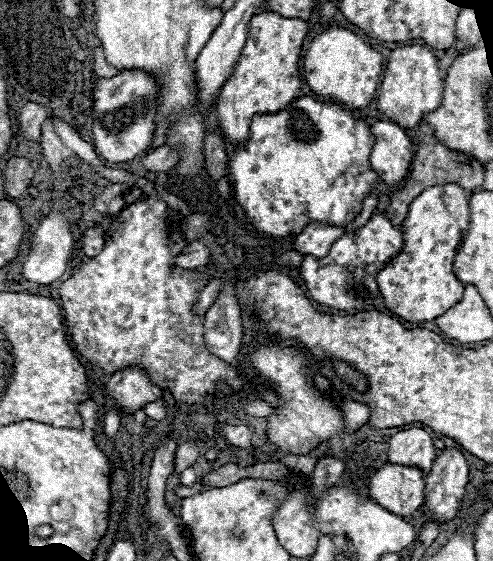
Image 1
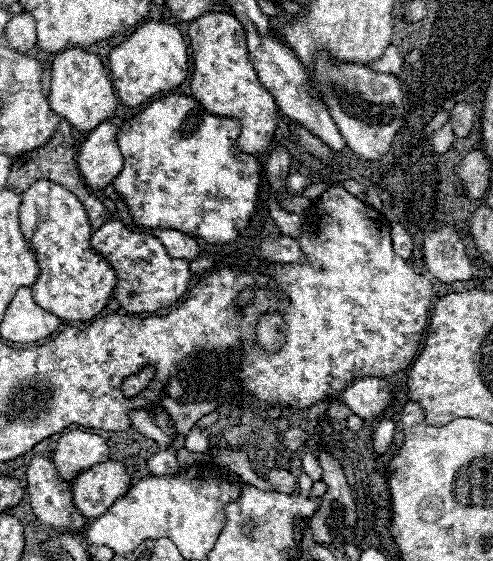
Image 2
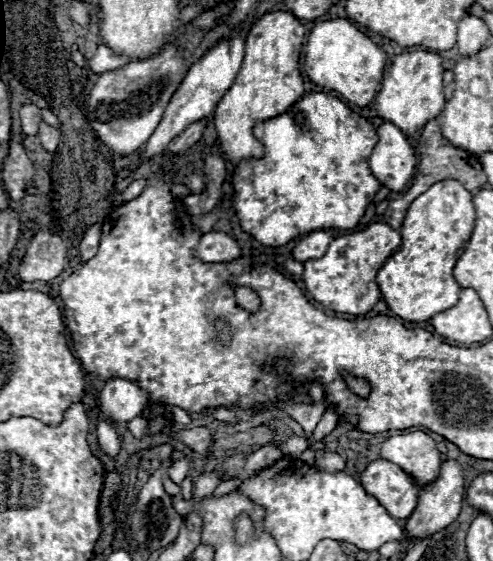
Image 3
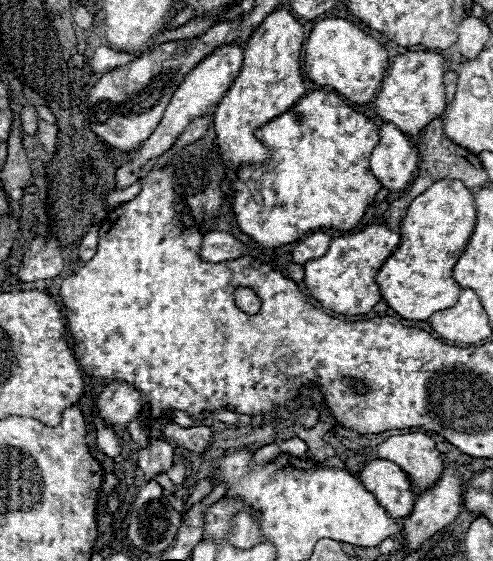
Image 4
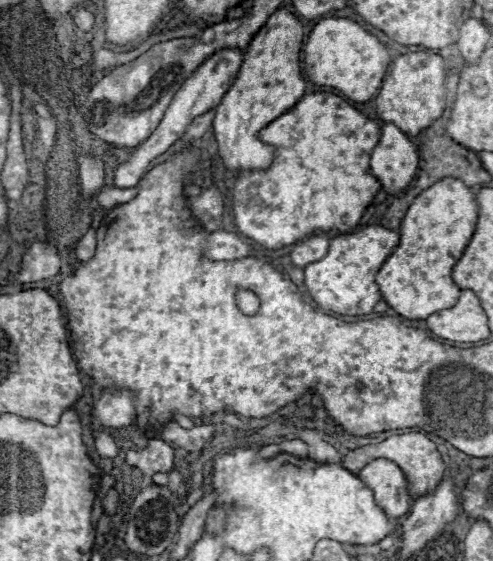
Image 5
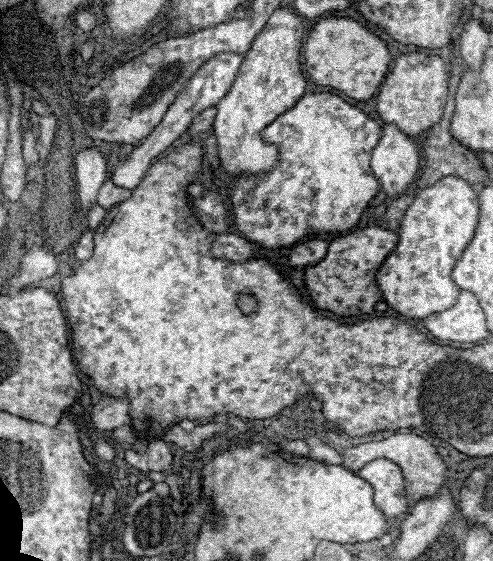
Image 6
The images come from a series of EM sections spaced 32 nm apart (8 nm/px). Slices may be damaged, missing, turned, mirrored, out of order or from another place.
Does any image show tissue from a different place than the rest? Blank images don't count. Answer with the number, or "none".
none

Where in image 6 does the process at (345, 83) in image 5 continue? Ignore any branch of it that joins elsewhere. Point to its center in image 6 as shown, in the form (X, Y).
(341, 54)

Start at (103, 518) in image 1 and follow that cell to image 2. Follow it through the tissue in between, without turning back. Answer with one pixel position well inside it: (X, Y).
(450, 487)

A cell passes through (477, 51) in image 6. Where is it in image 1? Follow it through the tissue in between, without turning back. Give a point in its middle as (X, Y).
(469, 28)

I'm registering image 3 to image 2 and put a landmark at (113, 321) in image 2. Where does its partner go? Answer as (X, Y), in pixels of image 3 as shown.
(379, 321)

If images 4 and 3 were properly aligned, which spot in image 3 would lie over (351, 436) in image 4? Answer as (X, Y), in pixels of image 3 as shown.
(351, 436)

